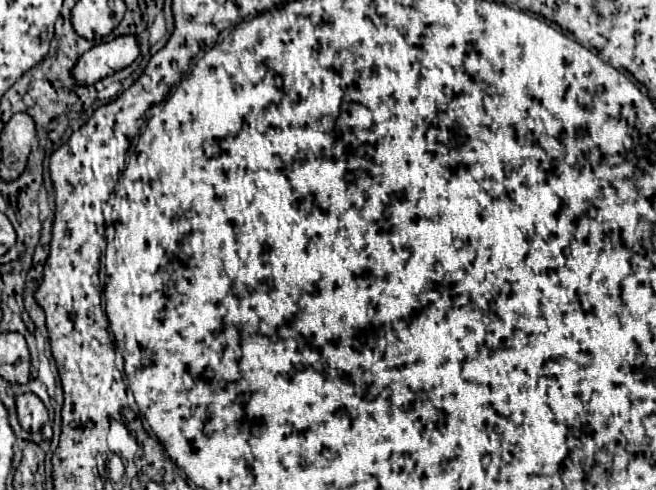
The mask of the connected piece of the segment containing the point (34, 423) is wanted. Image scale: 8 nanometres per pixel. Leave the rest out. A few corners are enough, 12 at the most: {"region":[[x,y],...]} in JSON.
{"region":[[35,393],[17,401],[17,417],[25,431],[37,431],[49,419]]}

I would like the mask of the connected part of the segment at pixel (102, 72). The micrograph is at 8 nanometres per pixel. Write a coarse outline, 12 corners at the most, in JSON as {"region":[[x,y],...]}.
{"region":[[135,35],[83,53],[73,77],[91,85],[137,59]]}

